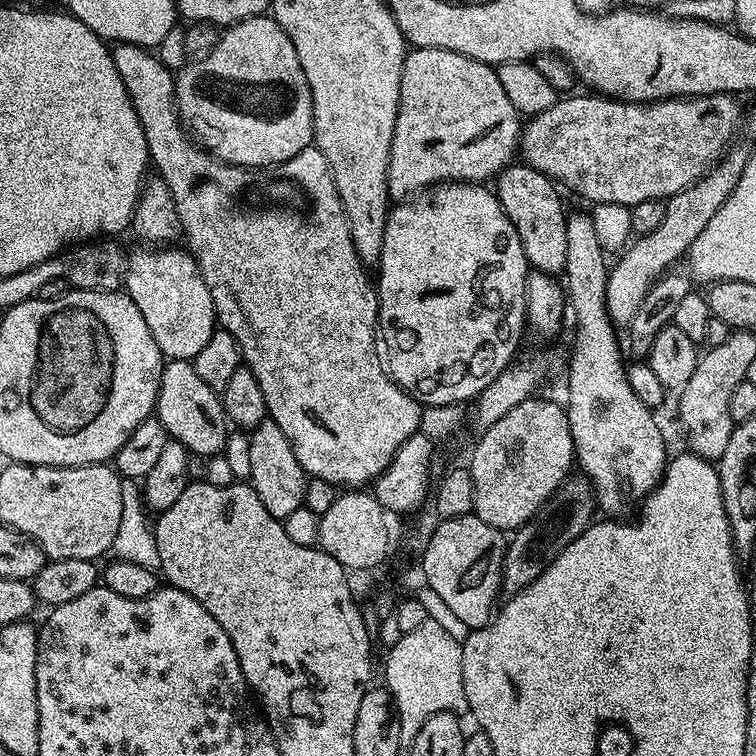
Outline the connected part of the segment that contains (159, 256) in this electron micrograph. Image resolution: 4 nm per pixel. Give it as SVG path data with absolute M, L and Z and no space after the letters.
M140 246L136 253L127 257L128 269L124 275L123 291L142 310L142 318L146 318L146 326L150 326L150 334L154 342L158 342L160 355L168 360L191 360L210 342L210 334L217 331L218 321L216 307L210 298L210 290L196 264L196 257L183 247L177 246Z

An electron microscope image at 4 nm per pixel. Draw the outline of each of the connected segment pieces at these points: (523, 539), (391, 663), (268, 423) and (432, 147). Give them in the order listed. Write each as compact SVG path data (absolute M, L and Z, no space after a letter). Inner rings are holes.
M583 474L569 475L568 479L560 485L559 490L548 499L547 502L540 508L540 511L536 513L532 519L527 520L522 527L515 529L511 533L508 540L508 549L504 552L504 583L502 585L505 593L511 594L513 592L519 592L524 585L528 584L532 577L537 572L546 570L546 566L550 562L554 562L554 558L558 558L558 554L562 554L562 550L566 545L575 538L575 536L582 535L589 524L593 523L594 517L597 515L598 505L596 503L596 497L592 491L592 484L588 480L588 477Z
M436 618L422 622L416 627L395 637L396 645L388 652L384 660L383 687L392 695L395 712L394 722L400 727L400 747L407 750L412 747L418 730L426 726L434 714L454 712L464 714L469 711L468 686L462 682L462 644L452 637L452 632Z
M271 418L251 429L249 440L250 474L248 480L252 489L262 498L262 506L270 510L275 520L283 522L294 510L305 507L308 481L310 479L304 467L294 454L294 446L290 446L290 438L282 434L282 430Z
M412 48L402 66L388 195L404 202L445 182L491 181L513 163L521 131L522 117L503 92L493 65L441 48ZM487 132L492 136L484 136Z

